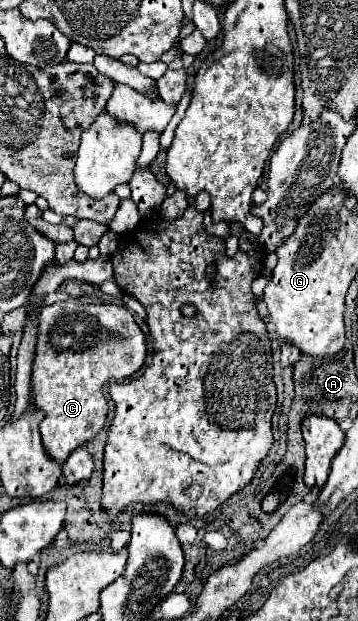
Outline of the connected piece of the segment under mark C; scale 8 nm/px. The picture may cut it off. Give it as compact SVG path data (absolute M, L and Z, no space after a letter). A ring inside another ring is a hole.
M75 297L53 305L43 305L39 313L39 333L37 333L37 349L31 373L31 391L33 401L39 409L45 411L45 419L41 421L41 437L45 451L57 461L63 463L71 451L79 445L91 441L107 419L107 399L103 387L109 381L123 381L141 369L145 363L145 335L133 319L133 313L117 303L99 303L95 297ZM81 313L87 313L97 319L101 331L81 331Z

